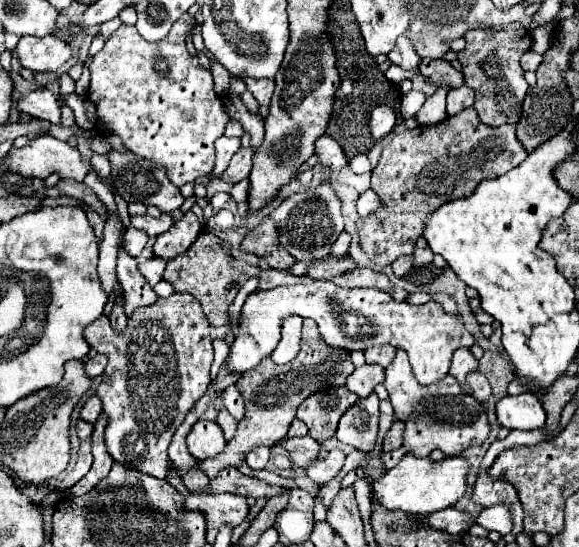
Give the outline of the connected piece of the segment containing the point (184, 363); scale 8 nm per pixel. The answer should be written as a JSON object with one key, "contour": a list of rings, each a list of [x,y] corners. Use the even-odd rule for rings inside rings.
{"contour":[[[173,292],[167,298],[159,298],[157,304],[137,310],[137,314],[129,318],[129,326],[123,334],[117,334],[111,328],[105,314],[91,322],[83,334],[91,348],[101,354],[109,354],[109,364],[103,372],[103,386],[97,388],[97,396],[103,402],[103,412],[109,414],[109,424],[105,428],[107,452],[115,462],[131,470],[139,470],[155,478],[167,478],[171,470],[171,458],[167,454],[171,438],[185,420],[187,412],[199,402],[211,384],[209,370],[213,364],[213,346],[209,322],[201,312],[201,304],[191,294]]]}

